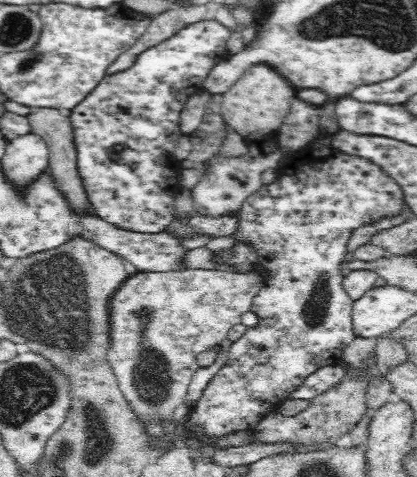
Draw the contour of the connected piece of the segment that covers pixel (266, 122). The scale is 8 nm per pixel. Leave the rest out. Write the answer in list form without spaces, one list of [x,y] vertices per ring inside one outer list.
[[[255,65],[245,72],[245,75],[222,94],[220,112],[222,118],[228,123],[243,139],[256,132],[269,132],[273,127],[281,127],[281,123],[287,117],[289,99],[295,95],[295,89],[277,75],[267,65]]]

